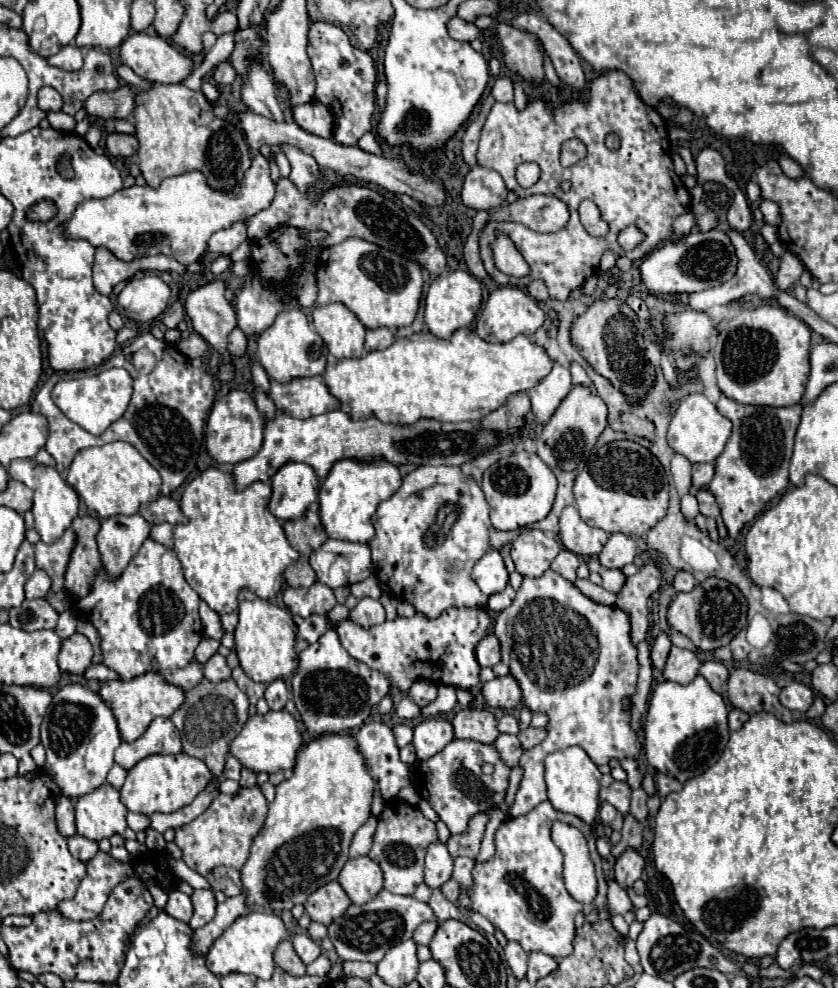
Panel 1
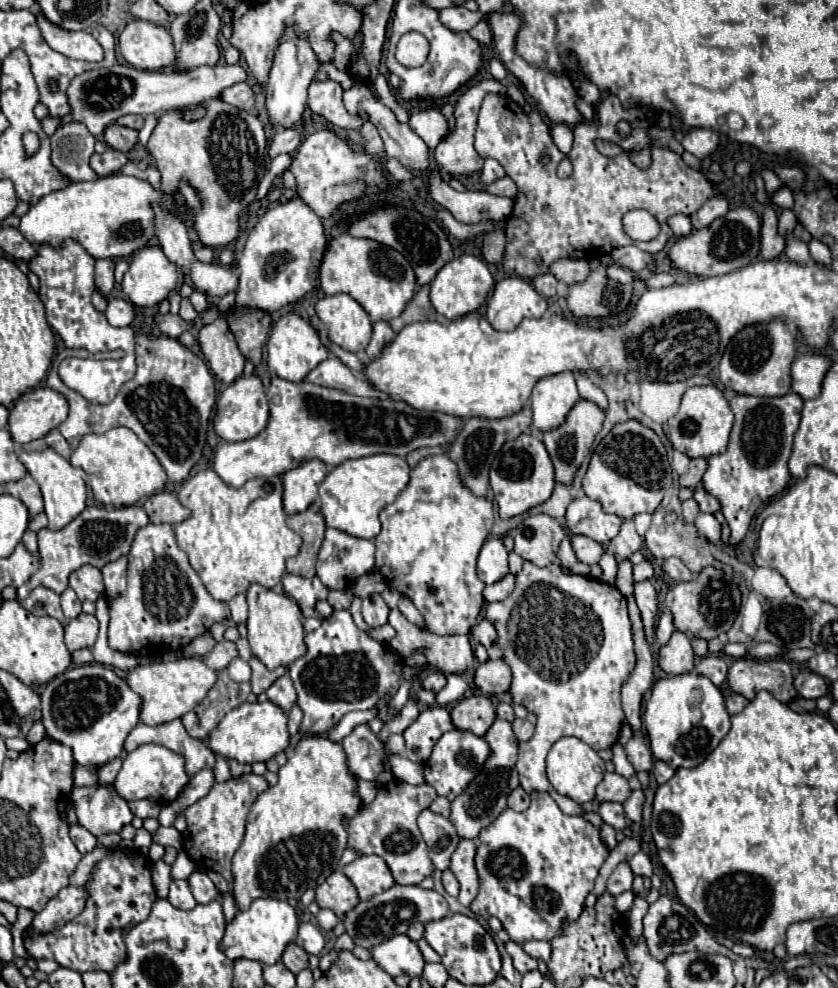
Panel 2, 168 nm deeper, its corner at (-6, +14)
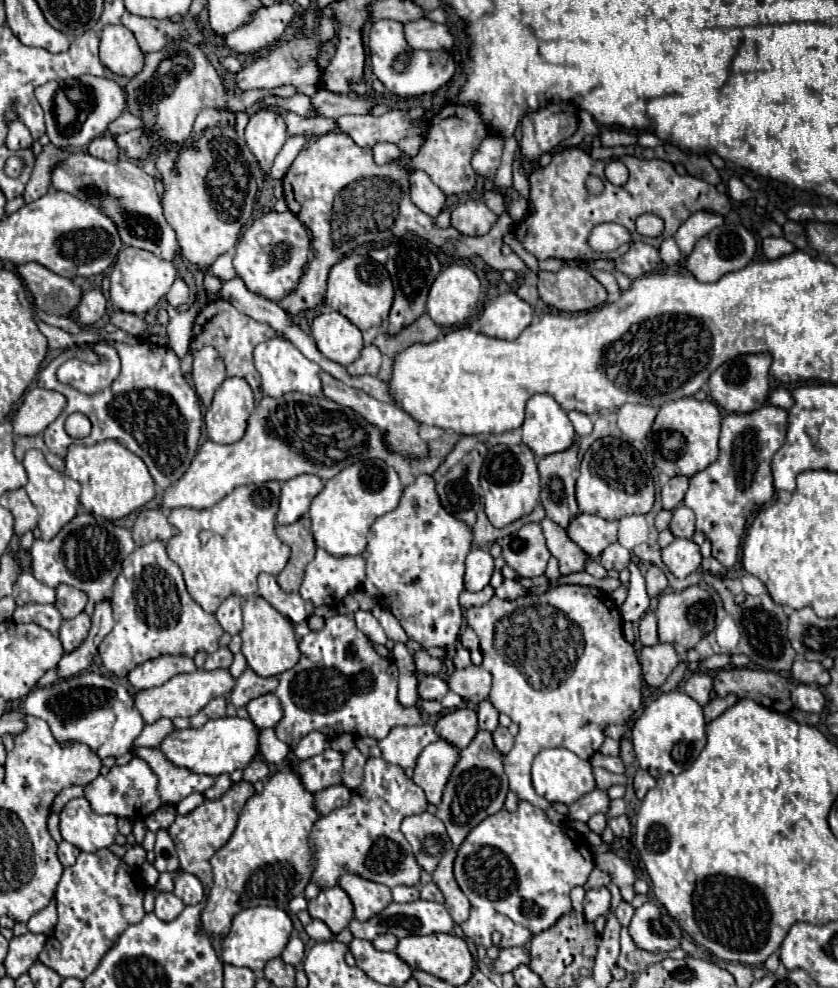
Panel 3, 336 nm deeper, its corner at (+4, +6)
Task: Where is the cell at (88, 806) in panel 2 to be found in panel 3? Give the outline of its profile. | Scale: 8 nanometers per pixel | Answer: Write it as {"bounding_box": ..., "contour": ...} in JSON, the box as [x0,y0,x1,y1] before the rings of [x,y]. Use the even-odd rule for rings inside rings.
{"bounding_box":[60,798,118,852],"contour":[[[74,798],[60,812],[60,834],[82,852],[110,848],[118,834],[116,816],[98,816],[90,810],[86,798]]]}

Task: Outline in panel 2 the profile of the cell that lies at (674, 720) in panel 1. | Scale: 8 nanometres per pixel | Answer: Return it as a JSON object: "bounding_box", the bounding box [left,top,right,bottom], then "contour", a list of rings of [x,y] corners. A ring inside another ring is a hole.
{"bounding_box":[644,672,730,770],"contour":[[[688,672],[680,676],[666,676],[654,682],[652,696],[646,704],[644,726],[650,740],[650,750],[656,760],[666,762],[674,770],[694,768],[720,744],[730,730],[730,714],[722,692],[710,678]]]}

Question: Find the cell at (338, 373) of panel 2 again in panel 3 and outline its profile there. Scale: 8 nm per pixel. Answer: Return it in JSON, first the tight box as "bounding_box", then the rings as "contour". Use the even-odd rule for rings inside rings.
{"bounding_box":[320,372,430,460],"contour":[[[326,372],[320,374],[320,380],[322,380],[322,390],[324,390],[326,398],[334,400],[340,406],[356,410],[366,422],[372,422],[372,426],[376,426],[384,434],[384,444],[388,446],[390,454],[400,454],[404,460],[428,458],[430,450],[428,450],[428,444],[424,440],[420,440],[420,436],[418,436],[418,422],[410,414],[406,414],[402,408],[398,408],[392,402],[380,402],[380,400],[372,398],[370,394],[366,394],[364,390],[356,390],[352,386],[344,386],[344,382],[332,378]]]}

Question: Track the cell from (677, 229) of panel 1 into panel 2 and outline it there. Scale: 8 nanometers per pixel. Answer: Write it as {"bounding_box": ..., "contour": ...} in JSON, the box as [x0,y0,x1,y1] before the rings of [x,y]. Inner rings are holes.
{"bounding_box":[668,214,692,236],"contour":[[[674,214],[668,218],[668,226],[672,228],[672,232],[676,236],[686,236],[692,232],[692,222],[690,222],[690,216],[686,214]]]}

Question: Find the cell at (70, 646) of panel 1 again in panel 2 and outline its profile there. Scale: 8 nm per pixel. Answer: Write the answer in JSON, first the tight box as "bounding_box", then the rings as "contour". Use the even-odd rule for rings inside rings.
{"bounding_box":[66,614,98,652],"contour":[[[80,614],[66,624],[66,648],[76,652],[80,648],[92,648],[98,638],[98,620],[90,614]]]}

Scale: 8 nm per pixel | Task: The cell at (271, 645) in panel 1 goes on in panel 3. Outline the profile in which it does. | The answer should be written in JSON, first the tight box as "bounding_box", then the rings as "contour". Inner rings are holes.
{"bounding_box":[242,596,300,676],"contour":[[[248,596],[242,604],[244,612],[244,630],[242,636],[242,654],[248,660],[248,666],[258,676],[278,676],[284,670],[290,670],[300,660],[300,650],[294,634],[294,626],[280,612],[276,612],[264,598]]]}

